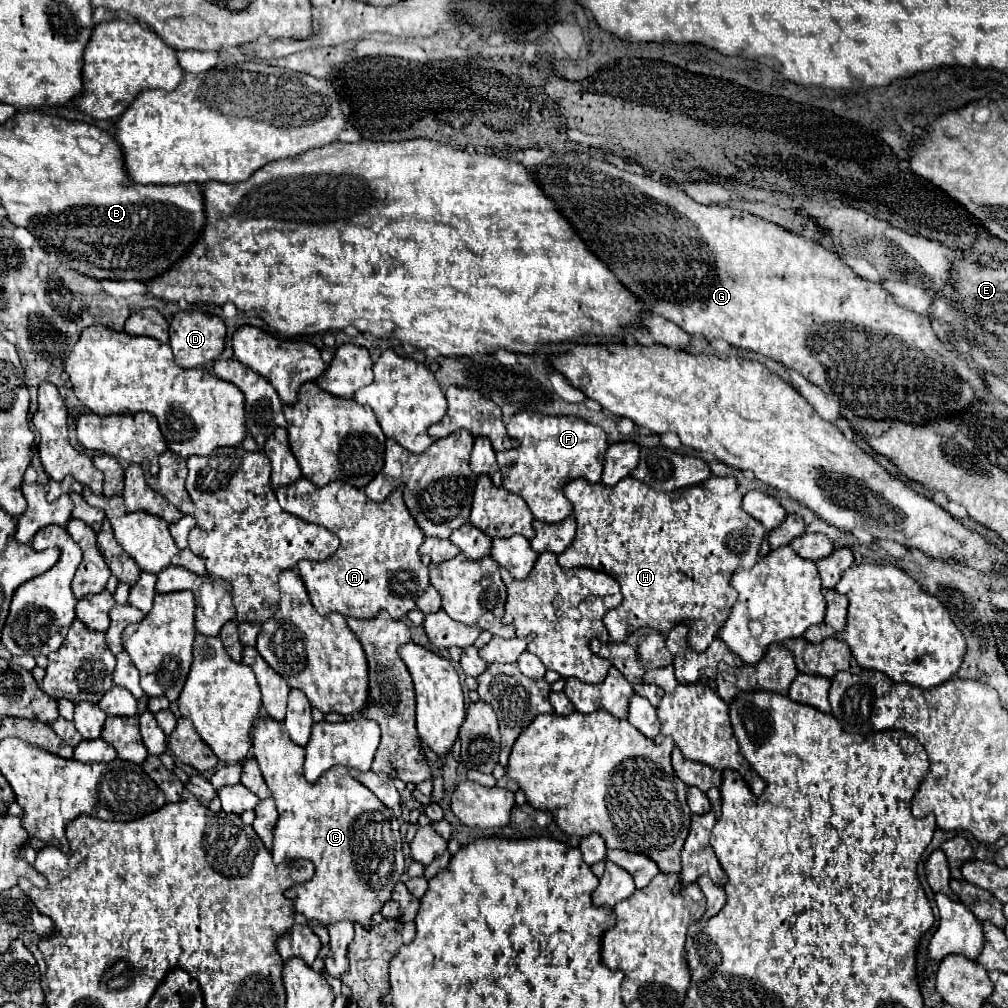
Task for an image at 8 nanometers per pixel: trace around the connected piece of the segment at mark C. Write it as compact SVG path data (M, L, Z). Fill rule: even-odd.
M259 720L255 724L253 752L279 810L271 851L273 862L280 864L303 858L311 860L315 866L313 878L305 884L291 886L285 892L285 898L293 902L295 912L303 914L307 922L319 922L327 928L335 922L347 920L351 924L365 924L365 928L369 928L369 924L373 924L373 914L379 912L387 900L391 900L393 888L405 874L399 820L369 788L361 786L361 782L357 782L345 766L333 766L317 782L307 782L303 776L303 748L289 740L285 726L277 720Z

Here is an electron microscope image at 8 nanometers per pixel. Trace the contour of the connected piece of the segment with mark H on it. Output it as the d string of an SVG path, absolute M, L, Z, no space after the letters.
M627 476L615 486L589 484L583 478L571 480L565 488L565 496L573 504L573 516L577 518L577 536L565 552L561 552L559 566L563 568L595 568L613 576L623 594L623 602L605 614L605 628L613 642L625 640L625 634L635 632L641 626L651 626L659 632L669 632L675 624L685 622L691 626L689 644L703 652L721 624L727 620L737 590L731 586L731 574L741 568L751 568L759 558L759 544L763 540L763 526L755 522L743 508L743 494L737 488L733 476L713 476L703 484L683 488L679 492L657 492Z

